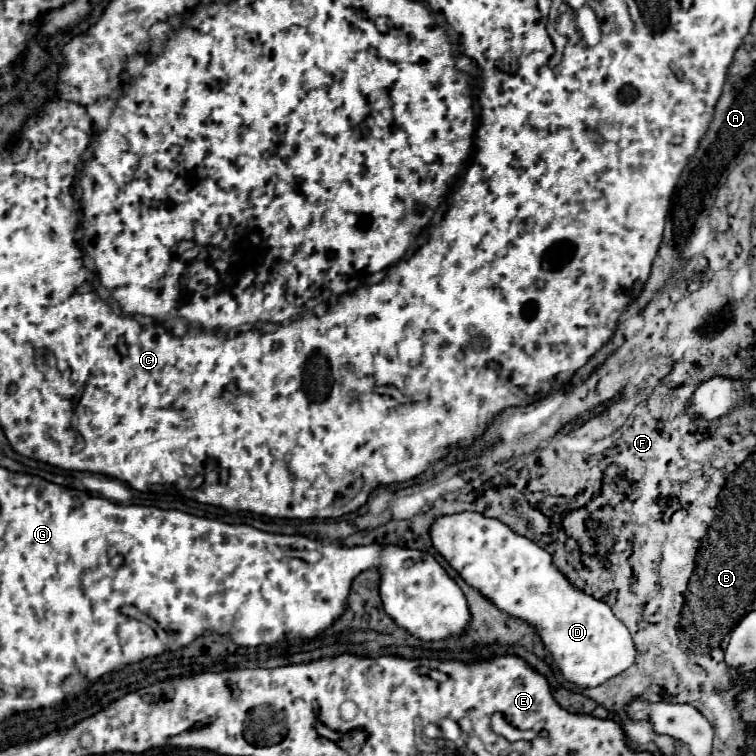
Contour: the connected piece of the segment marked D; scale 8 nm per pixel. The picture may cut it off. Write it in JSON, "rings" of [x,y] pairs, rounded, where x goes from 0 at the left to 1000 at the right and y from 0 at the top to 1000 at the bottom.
{"rings":[[[604,677],[604,680],[581,683],[573,688],[567,698],[567,709],[575,728],[597,746],[597,751],[607,757],[607,762],[618,772],[631,778],[642,791],[652,794],[655,802],[660,802],[665,810],[684,815],[713,833],[721,854],[731,865],[734,878],[739,881],[745,894],[758,905],[769,910],[792,907],[837,878],[843,862],[827,825],[813,817],[813,812],[800,796],[787,794],[784,788],[776,788],[769,780],[758,778],[753,767],[731,749],[729,735],[708,717],[681,706],[660,688],[644,685],[636,677]]]}

